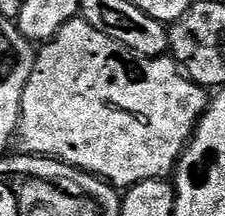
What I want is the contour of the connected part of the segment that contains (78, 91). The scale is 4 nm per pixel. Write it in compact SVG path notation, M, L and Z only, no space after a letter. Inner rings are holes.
M75 18L69 20L51 40L45 41L37 49L34 57L34 69L28 78L28 86L24 86L22 113L16 136L19 141L22 139L22 144L26 147L23 149L27 153L49 156L51 160L62 160L65 164L82 168L86 172L92 172L95 176L102 177L103 180L110 181L119 190L125 190L133 184L139 184L145 180L169 177L177 169L178 161L181 160L186 145L190 143L190 137L198 129L198 123L202 121L202 116L206 113L207 103L207 89L183 74L169 55L138 56L132 50L128 50L128 46L116 42L116 38L112 38L108 33L96 30L96 26L92 26L84 19Z

